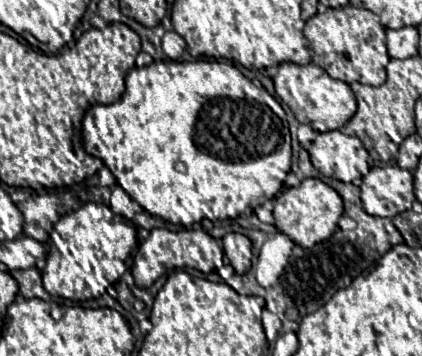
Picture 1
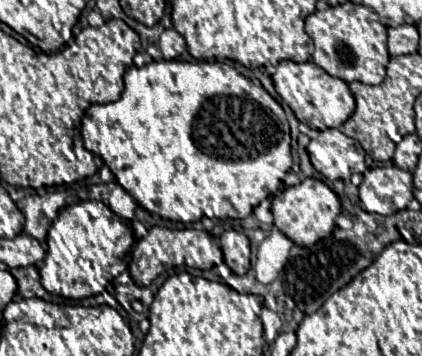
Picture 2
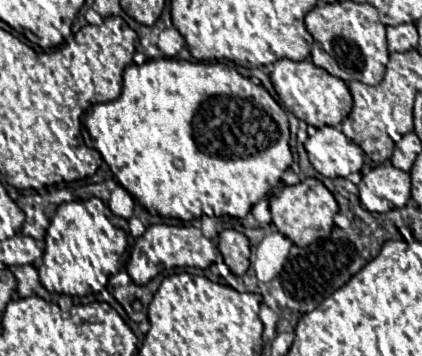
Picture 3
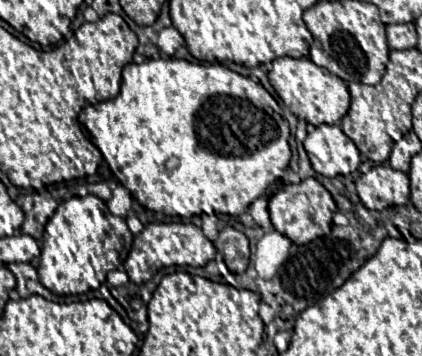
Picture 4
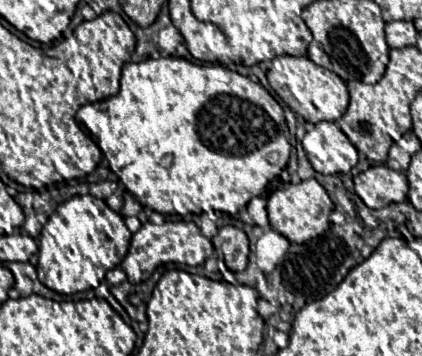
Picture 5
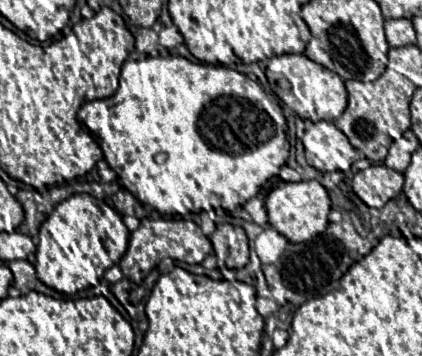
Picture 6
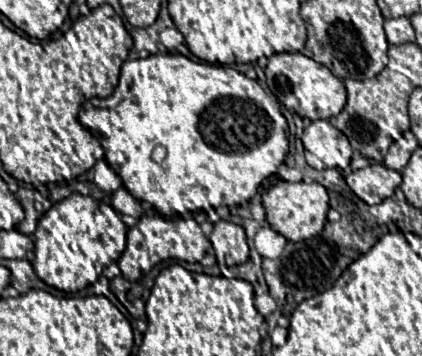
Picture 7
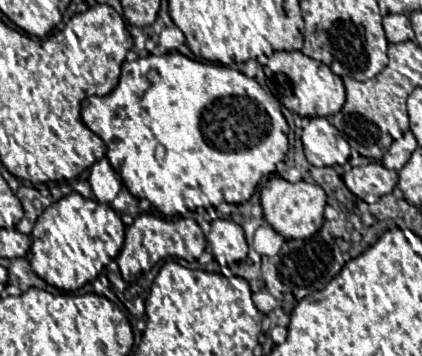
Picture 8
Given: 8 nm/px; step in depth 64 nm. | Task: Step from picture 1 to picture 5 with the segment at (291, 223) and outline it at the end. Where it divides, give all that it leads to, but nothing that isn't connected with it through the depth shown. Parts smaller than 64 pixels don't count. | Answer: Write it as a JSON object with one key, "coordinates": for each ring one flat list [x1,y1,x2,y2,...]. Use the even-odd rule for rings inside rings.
{"coordinates":[[310,178,310,180,302,180,300,184,286,184,284,188,272,192,266,208,268,208,270,224,276,232,286,236,290,242,304,244,330,230,330,214,334,210,334,202,330,200,328,192,320,186,320,182]]}

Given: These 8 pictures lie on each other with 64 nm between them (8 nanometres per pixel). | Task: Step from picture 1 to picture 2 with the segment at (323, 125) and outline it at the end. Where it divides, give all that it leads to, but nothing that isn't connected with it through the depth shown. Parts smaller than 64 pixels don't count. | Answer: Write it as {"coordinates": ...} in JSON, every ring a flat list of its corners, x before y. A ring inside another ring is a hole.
{"coordinates":[[284,60,278,64,272,80,280,100,288,104,296,114,296,118,310,128,340,128,356,108,356,102,348,84,340,78,326,74,314,62,296,64,296,62]]}

